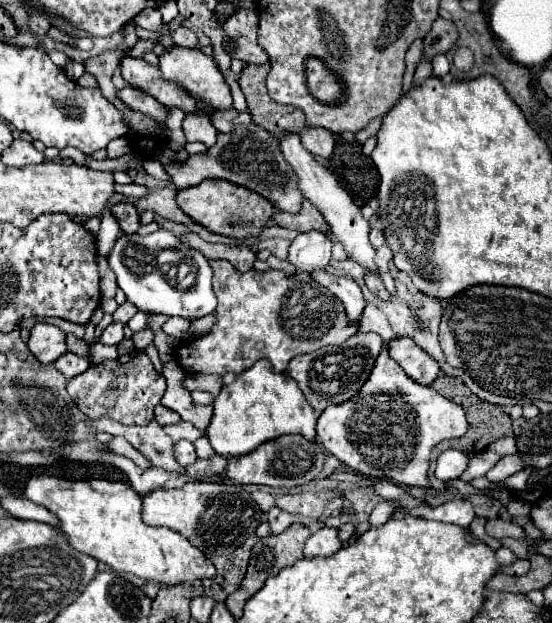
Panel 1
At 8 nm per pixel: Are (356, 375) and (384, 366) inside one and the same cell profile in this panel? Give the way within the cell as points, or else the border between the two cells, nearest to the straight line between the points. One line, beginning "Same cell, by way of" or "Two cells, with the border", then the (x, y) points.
Two cells, with the border (330, 405), (339, 405), (350, 401), (362, 389), (362, 385), (367, 381), (372, 365), (375, 365), (375, 360), (378, 358), (384, 343)

